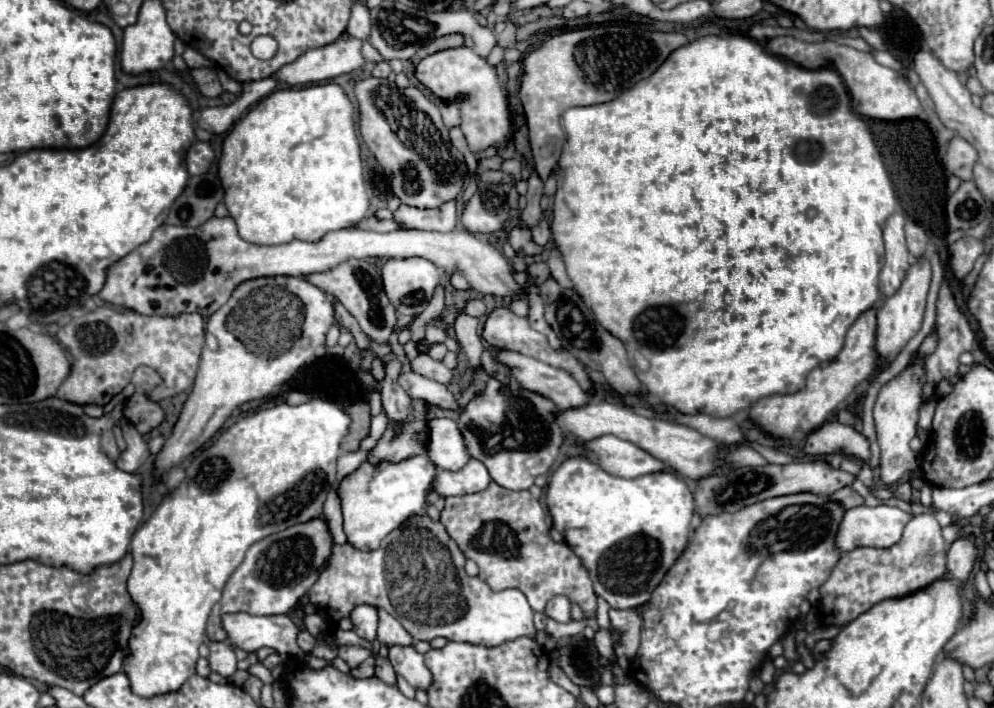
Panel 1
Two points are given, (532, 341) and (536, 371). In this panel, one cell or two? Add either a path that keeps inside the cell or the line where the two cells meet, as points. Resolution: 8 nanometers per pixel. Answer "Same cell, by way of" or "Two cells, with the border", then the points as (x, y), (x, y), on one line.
Two cells, with the border (498, 350), (519, 352), (520, 354), (534, 357), (536, 360), (546, 362), (550, 366), (566, 369), (566, 372), (569, 372), (575, 379)

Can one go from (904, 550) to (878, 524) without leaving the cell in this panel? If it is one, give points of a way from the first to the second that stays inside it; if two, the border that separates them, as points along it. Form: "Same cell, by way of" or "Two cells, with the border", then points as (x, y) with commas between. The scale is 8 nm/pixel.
Two cells, with the border (843, 553), (851, 552), (854, 548), (859, 547), (883, 549), (894, 547), (894, 544), (897, 544), (902, 539), (904, 528), (910, 523), (913, 516)

